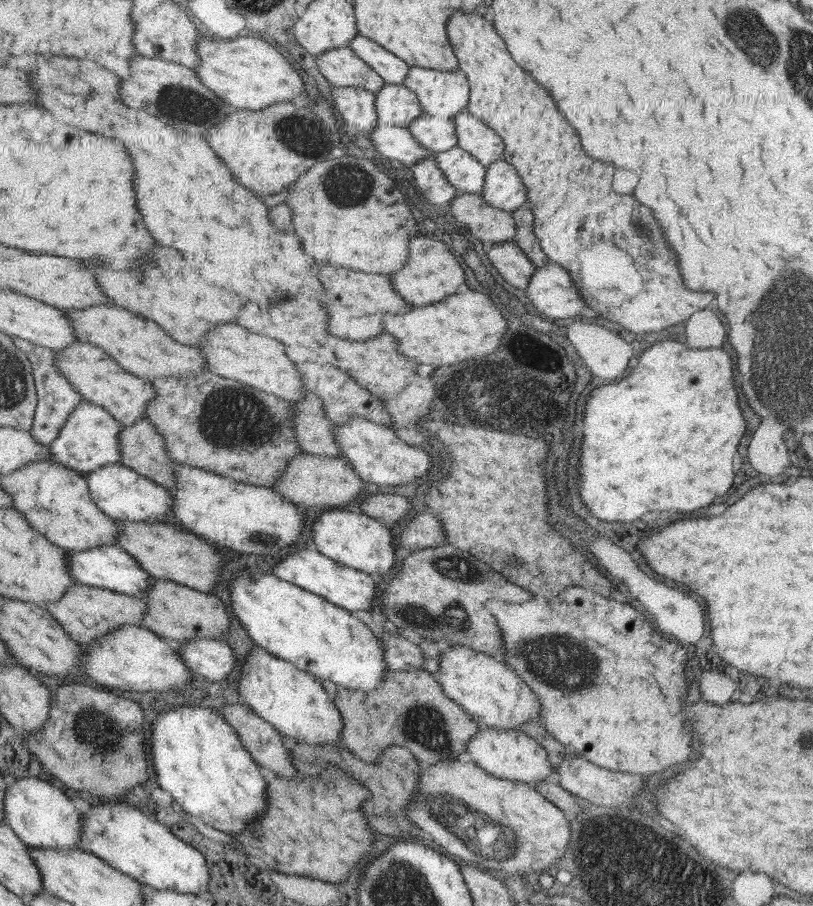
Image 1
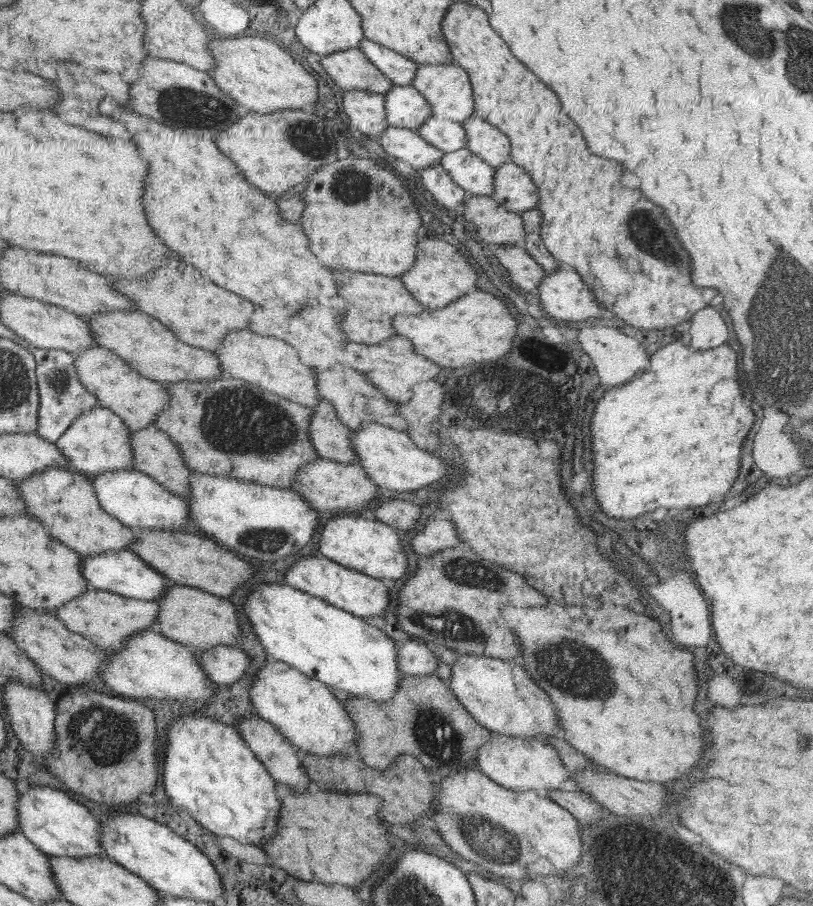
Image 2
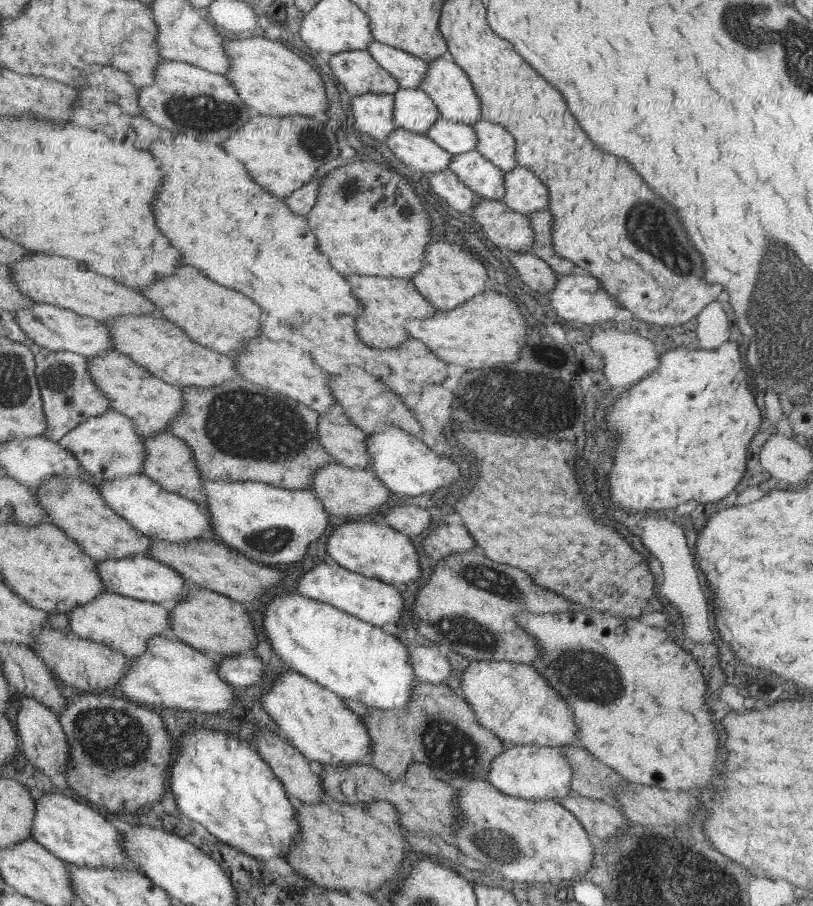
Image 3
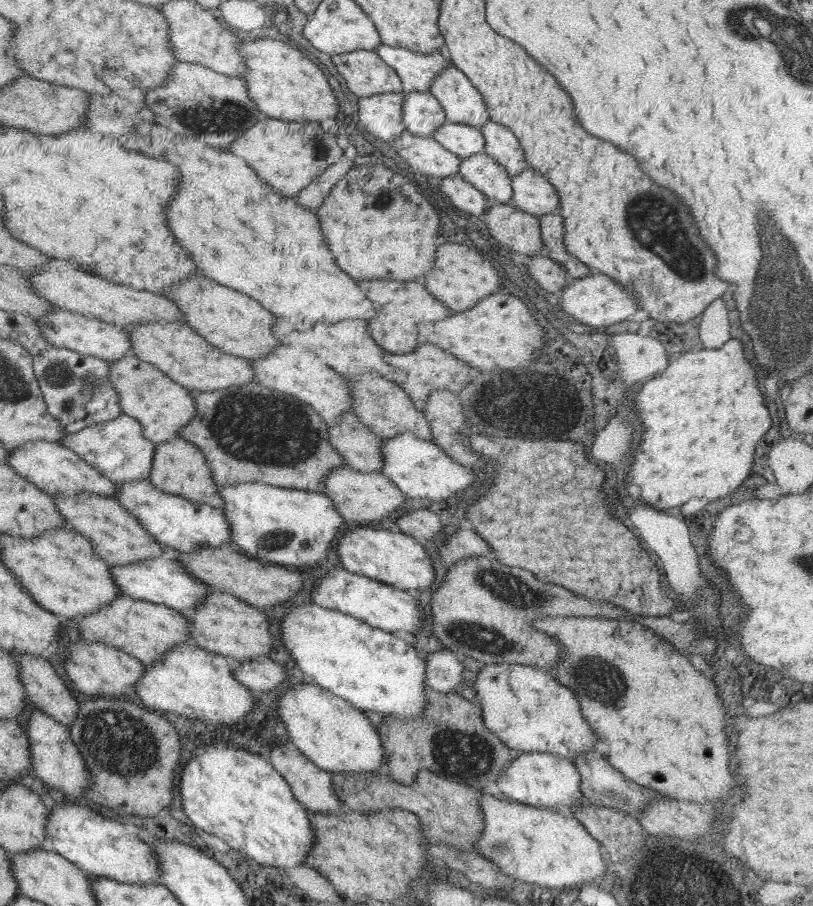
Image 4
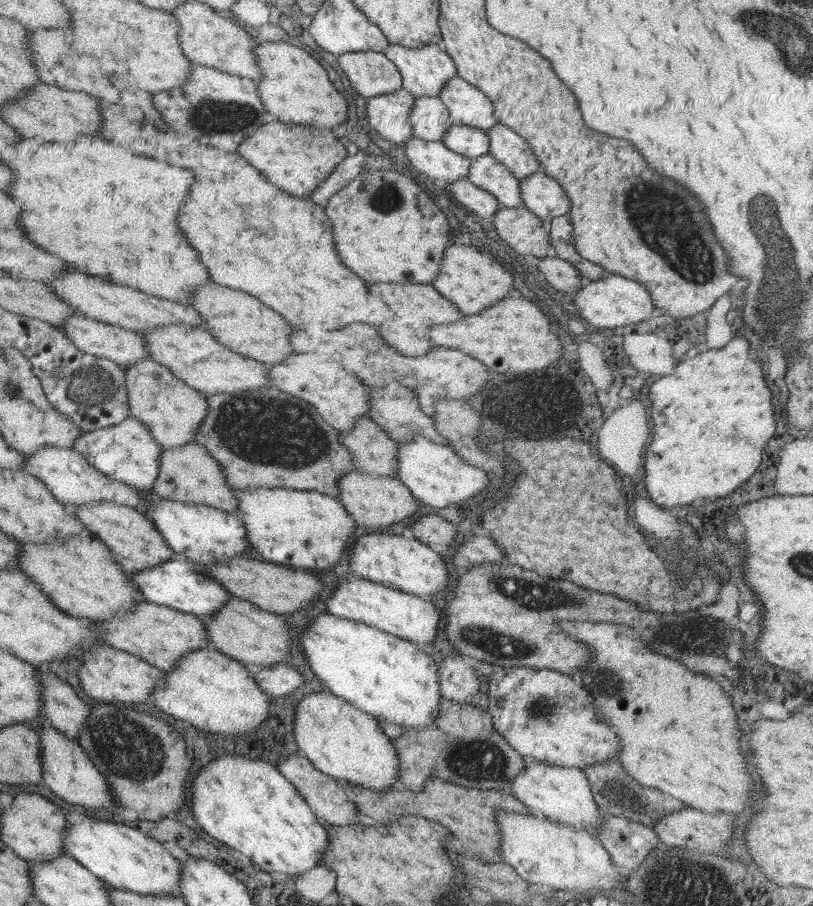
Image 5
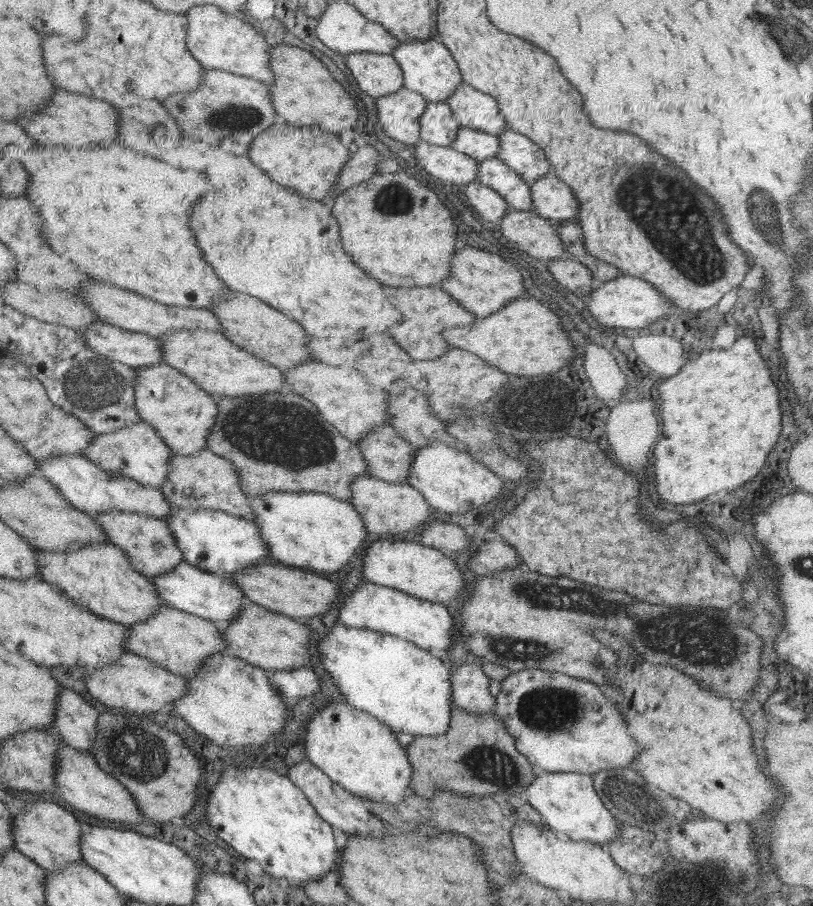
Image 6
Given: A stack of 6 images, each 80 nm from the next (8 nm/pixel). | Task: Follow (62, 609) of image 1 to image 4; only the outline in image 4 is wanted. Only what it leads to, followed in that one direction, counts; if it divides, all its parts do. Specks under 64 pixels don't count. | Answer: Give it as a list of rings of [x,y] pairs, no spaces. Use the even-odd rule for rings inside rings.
[[[121,594],[109,604],[89,615],[82,615],[77,627],[81,640],[113,646],[140,663],[161,659],[161,655],[176,645],[189,644],[190,624],[179,611],[155,603],[132,599]]]

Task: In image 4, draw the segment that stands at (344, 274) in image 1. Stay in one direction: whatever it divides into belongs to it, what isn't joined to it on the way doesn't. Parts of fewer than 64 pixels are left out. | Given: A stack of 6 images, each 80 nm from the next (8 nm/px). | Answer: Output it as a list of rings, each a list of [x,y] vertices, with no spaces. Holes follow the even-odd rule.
[[[371,280],[371,282],[359,282],[365,284],[365,296],[377,304],[383,306],[383,310],[378,312],[379,316],[367,322],[367,330],[371,334],[371,338],[383,346],[383,350],[407,350],[413,352],[413,348],[417,346],[417,332],[418,330],[413,326],[420,321],[437,321],[450,316],[451,311],[441,302],[436,301],[435,298],[427,296],[428,292],[424,286],[417,284],[417,282],[383,282],[383,280]],[[407,318],[407,320],[405,320]]]

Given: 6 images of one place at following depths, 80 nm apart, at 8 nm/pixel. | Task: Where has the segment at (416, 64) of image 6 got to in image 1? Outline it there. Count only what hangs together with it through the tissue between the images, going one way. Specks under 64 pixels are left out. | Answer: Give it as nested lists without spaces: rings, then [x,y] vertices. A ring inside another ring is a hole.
[[[359,34],[351,39],[351,50],[371,67],[387,84],[401,85],[408,71],[408,64],[380,44]]]

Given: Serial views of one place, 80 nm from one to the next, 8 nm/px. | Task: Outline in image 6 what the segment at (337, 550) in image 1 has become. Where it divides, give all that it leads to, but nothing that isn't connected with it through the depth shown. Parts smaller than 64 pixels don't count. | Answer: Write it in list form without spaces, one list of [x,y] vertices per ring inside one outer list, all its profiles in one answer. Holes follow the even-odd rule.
[[[384,537],[371,543],[363,555],[363,579],[369,583],[399,590],[405,594],[446,605],[451,600],[469,594],[469,582],[461,574],[452,557],[447,557],[438,549],[417,544],[414,541]]]

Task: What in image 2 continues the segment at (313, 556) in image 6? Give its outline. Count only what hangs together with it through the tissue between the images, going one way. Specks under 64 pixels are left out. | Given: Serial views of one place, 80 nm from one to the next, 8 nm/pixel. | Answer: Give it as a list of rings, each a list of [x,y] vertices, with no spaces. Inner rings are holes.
[[[191,471],[190,494],[186,498],[190,504],[191,526],[197,533],[215,540],[236,554],[250,561],[276,561],[297,554],[319,526],[319,514],[310,502],[301,498],[293,489],[282,489],[260,485],[249,481],[240,481],[227,477]]]

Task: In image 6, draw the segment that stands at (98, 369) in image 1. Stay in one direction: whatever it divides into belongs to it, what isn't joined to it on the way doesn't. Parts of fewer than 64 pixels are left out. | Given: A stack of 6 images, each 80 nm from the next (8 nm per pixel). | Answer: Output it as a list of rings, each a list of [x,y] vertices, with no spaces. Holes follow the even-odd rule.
[[[158,362],[155,365],[136,368],[135,394],[139,419],[154,427],[159,438],[170,447],[173,454],[196,454],[206,448],[210,428],[218,417],[218,399],[204,391],[198,383],[194,383],[182,371],[170,367],[165,362]]]

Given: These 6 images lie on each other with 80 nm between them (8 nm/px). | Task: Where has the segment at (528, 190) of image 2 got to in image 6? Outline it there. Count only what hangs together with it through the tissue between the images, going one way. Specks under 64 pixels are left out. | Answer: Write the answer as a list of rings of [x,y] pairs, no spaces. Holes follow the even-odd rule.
[[[545,174],[529,183],[532,210],[544,219],[554,222],[574,219],[578,213],[571,189],[553,174]]]

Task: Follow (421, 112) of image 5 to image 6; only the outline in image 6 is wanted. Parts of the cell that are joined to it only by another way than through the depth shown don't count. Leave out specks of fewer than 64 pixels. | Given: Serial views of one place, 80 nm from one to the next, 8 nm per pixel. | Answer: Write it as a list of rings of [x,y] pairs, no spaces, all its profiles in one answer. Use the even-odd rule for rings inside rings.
[[[428,101],[418,123],[420,141],[441,147],[451,147],[459,127],[445,101]]]

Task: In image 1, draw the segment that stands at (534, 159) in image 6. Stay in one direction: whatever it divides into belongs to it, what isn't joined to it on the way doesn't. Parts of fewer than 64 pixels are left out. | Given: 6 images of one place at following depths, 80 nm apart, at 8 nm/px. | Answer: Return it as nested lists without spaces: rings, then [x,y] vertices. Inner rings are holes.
[[[466,110],[458,112],[451,120],[455,127],[455,147],[469,153],[485,167],[502,159],[503,142],[484,122]]]

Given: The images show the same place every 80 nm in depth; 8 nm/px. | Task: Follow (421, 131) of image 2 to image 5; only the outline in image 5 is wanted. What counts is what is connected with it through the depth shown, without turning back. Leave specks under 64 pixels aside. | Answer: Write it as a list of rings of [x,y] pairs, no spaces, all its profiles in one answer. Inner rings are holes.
[[[451,125],[441,142],[445,148],[473,160],[489,151],[489,138],[480,129],[465,125]]]

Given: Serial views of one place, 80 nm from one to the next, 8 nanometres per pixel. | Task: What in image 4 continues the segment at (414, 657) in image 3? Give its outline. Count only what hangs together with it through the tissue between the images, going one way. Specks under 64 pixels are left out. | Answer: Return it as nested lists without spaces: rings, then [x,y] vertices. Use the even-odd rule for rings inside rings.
[[[449,651],[422,653],[425,665],[425,679],[423,684],[429,689],[441,693],[461,692],[461,665],[460,657],[450,654]]]

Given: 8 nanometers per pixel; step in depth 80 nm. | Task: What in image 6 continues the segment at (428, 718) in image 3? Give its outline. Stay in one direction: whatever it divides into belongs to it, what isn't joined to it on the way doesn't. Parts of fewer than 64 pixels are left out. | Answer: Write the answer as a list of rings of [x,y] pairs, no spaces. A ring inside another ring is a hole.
[[[451,706],[450,709],[450,723],[448,729],[439,736],[413,736],[414,739],[409,743],[403,750],[405,750],[405,758],[409,760],[410,765],[412,766],[411,780],[409,788],[415,792],[416,796],[422,796],[423,798],[431,798],[433,796],[433,790],[450,790],[450,792],[456,792],[456,794],[464,794],[464,796],[487,796],[500,792],[501,790],[507,790],[507,786],[525,786],[534,781],[534,768],[531,763],[517,750],[515,750],[514,738],[504,729],[504,726],[501,725],[499,718],[493,716],[477,716],[476,714],[469,714],[464,709],[460,707]]]

